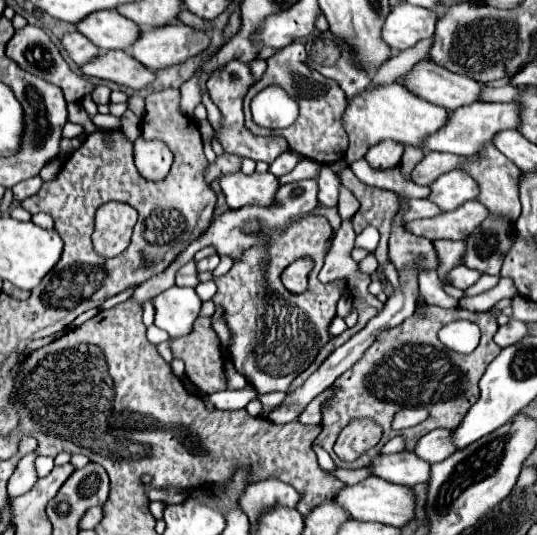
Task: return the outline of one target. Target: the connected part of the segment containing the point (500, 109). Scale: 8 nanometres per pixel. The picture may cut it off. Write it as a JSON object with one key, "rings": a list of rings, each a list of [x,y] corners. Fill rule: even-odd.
{"rings":[[[475,102],[463,108],[457,108],[451,112],[449,122],[429,136],[425,140],[427,150],[437,150],[437,152],[451,152],[451,154],[463,154],[463,156],[473,156],[479,154],[481,148],[489,142],[493,142],[497,132],[503,130],[517,130],[521,124],[519,118],[519,106],[515,102],[511,104],[487,104],[487,102]]]}

